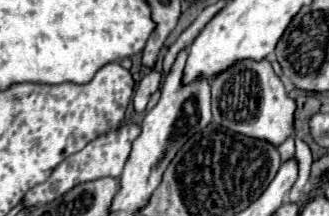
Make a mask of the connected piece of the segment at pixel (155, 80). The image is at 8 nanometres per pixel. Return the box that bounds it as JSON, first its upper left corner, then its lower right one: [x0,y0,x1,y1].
[133,69,163,111]

